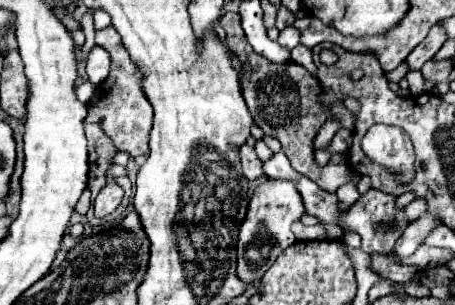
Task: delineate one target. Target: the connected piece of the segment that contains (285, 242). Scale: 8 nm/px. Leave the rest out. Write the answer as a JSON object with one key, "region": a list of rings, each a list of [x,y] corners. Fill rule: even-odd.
{"region":[[[268,178],[256,190],[252,200],[248,202],[246,218],[240,226],[238,238],[238,278],[246,284],[260,280],[266,270],[274,264],[276,256],[290,244],[296,242],[292,234],[292,224],[304,216],[302,196],[292,180],[272,180]]]}

